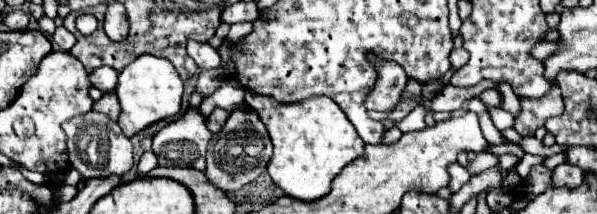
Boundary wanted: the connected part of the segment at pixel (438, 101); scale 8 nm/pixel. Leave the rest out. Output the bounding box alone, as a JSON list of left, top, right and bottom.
[430,80,496,112]

